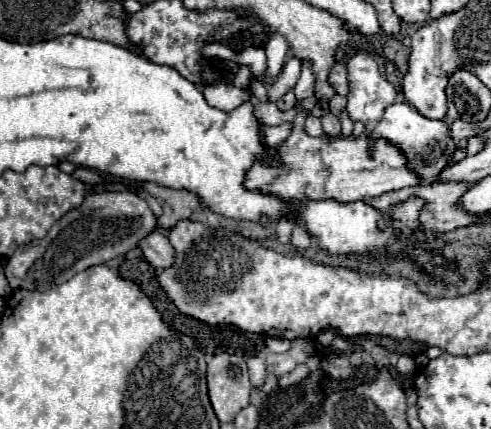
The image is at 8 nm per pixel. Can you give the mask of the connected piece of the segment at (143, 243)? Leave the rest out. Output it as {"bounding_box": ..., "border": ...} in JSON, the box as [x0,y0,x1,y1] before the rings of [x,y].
{"bounding_box":[137,230,175,270],"border":[[[159,230],[147,234],[147,238],[139,240],[139,246],[137,248],[143,252],[145,260],[151,266],[155,266],[157,270],[169,268],[173,264],[173,256],[175,256],[173,246],[169,244],[167,236],[163,236]]]}

